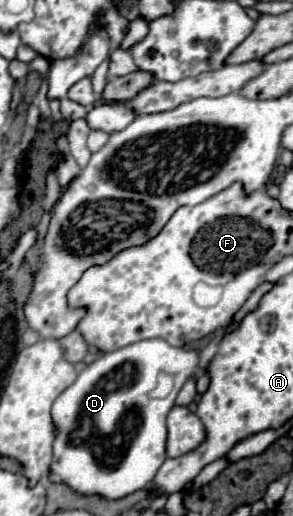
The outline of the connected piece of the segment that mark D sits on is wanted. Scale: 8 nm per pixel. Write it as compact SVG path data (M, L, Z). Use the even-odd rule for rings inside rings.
M150 338L150 340L140 340L134 342L130 346L124 346L120 350L108 352L108 354L100 354L92 364L88 364L76 378L76 382L72 386L68 386L54 402L52 406L52 422L54 422L54 430L56 430L56 438L52 444L52 464L50 464L50 472L56 474L60 480L58 482L66 482L66 486L70 486L70 490L78 490L78 494L102 494L102 498L124 498L126 494L132 494L136 490L144 490L146 486L150 486L150 482L154 480L158 468L162 466L162 462L166 460L166 416L174 406L174 398L178 394L178 390L182 388L182 384L194 374L198 366L198 354L194 350L184 350L184 348L174 348L170 346L164 338ZM160 372L170 372L176 380L174 390L170 392L170 396L158 400L158 398L150 398L148 392L156 388L156 376Z

